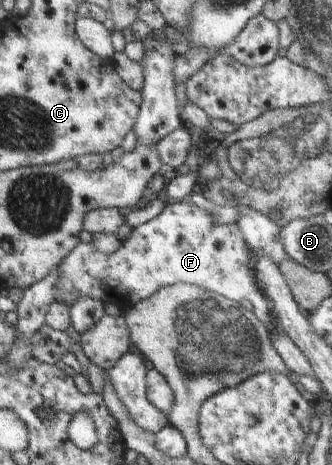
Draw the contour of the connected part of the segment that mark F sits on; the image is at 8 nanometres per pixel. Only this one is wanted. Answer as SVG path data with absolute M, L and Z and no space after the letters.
M166 201L165 209L155 218L132 230L132 234L123 246L110 255L103 254L93 244L81 243L61 264L61 280L56 301L67 303L71 307L82 295L100 298L104 302L128 308L132 304L154 297L167 287L179 283L199 287L201 290L220 297L244 303L251 307L259 322L265 325L269 336L276 326L270 312L270 302L260 293L253 278L252 252L247 248L234 222L228 225L214 225L210 216L198 206L188 201Z

